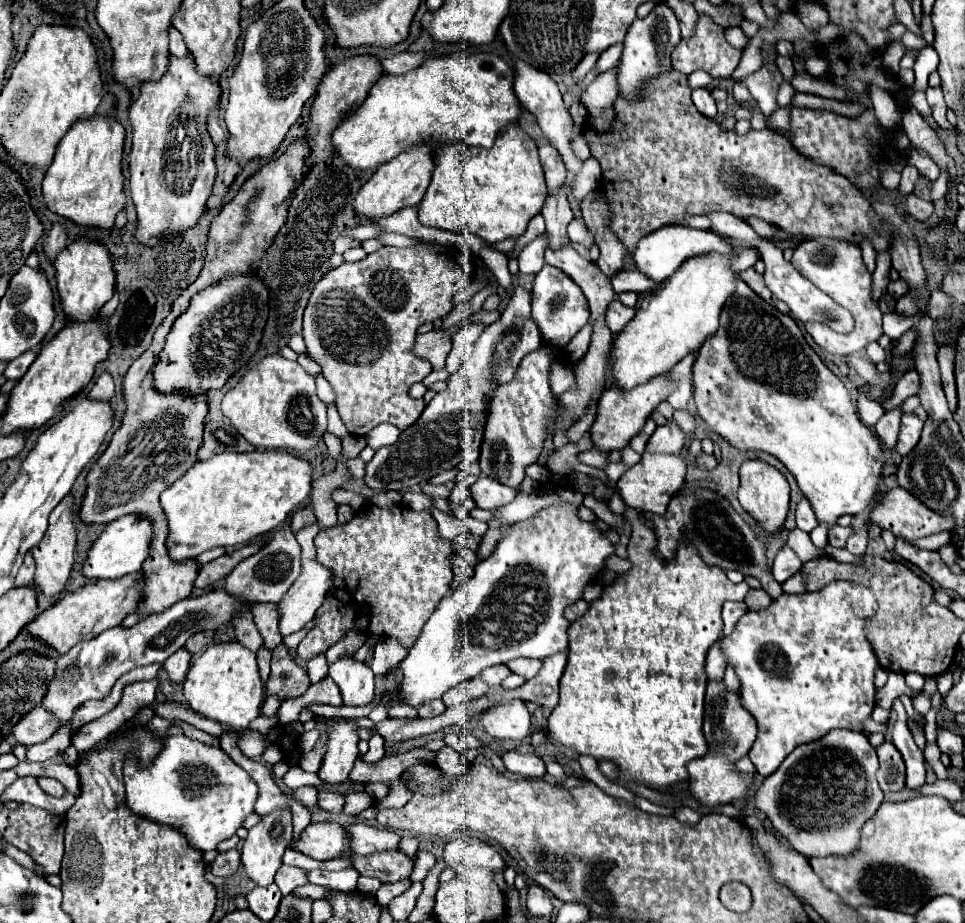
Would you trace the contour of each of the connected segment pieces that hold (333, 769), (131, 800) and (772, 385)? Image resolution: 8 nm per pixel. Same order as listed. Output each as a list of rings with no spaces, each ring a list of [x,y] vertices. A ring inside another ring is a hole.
[[[339,720],[331,734],[329,734],[329,744],[327,744],[327,754],[325,760],[319,768],[319,778],[331,786],[337,786],[347,780],[355,760],[359,758],[357,752],[357,726],[347,720]]]
[[[183,734],[163,736],[161,738],[161,752],[153,758],[149,766],[141,766],[135,760],[135,754],[127,754],[123,766],[123,780],[125,780],[125,804],[137,816],[143,816],[157,824],[169,824],[185,834],[191,848],[199,852],[215,850],[219,842],[231,838],[235,830],[241,826],[243,818],[253,812],[253,804],[257,800],[255,782],[239,768],[219,746],[211,746],[199,740],[191,740]]]
[[[737,278],[737,288],[735,292],[727,298],[727,304],[721,310],[721,318],[719,318],[719,330],[715,334],[711,334],[705,344],[699,348],[699,358],[695,358],[693,362],[693,400],[697,406],[697,414],[717,432],[721,434],[723,440],[727,440],[731,446],[735,446],[737,450],[745,452],[745,450],[761,450],[767,454],[773,454],[777,460],[781,460],[785,464],[785,468],[795,476],[799,490],[805,494],[805,498],[809,500],[817,520],[821,520],[823,524],[819,528],[815,528],[811,532],[811,540],[817,548],[825,548],[827,546],[827,532],[829,528],[837,522],[839,516],[843,514],[859,514],[863,512],[867,506],[871,506],[877,498],[877,484],[881,478],[881,472],[885,468],[885,454],[883,448],[879,444],[879,440],[875,438],[875,434],[859,420],[851,400],[849,400],[849,392],[843,386],[843,382],[821,362],[821,358],[817,356],[817,352],[807,344],[807,340],[803,338],[803,332],[799,330],[799,326],[795,324],[795,320],[787,314],[781,314],[775,306],[767,304],[763,298],[759,298],[741,278]]]

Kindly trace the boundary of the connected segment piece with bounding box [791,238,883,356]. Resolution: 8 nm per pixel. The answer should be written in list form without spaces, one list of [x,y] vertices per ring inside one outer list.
[[[805,240],[793,250],[791,264],[807,278],[811,280],[819,290],[823,290],[827,296],[831,296],[837,304],[843,308],[851,310],[855,316],[855,330],[851,334],[837,334],[825,324],[805,324],[805,330],[813,336],[813,340],[829,354],[833,356],[851,356],[861,350],[869,342],[875,342],[883,330],[881,330],[881,318],[883,312],[879,310],[879,304],[871,298],[871,274],[867,272],[863,258],[861,258],[861,248],[855,248],[855,244],[839,242],[839,240]]]

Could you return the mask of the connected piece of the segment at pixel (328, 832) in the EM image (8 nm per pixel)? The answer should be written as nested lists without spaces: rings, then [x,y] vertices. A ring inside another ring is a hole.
[[[311,824],[307,826],[299,840],[293,840],[289,848],[313,858],[313,860],[333,860],[343,852],[349,852],[347,836],[339,824]]]

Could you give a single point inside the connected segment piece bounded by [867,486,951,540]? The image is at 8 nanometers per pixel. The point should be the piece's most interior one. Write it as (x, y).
(899, 512)

